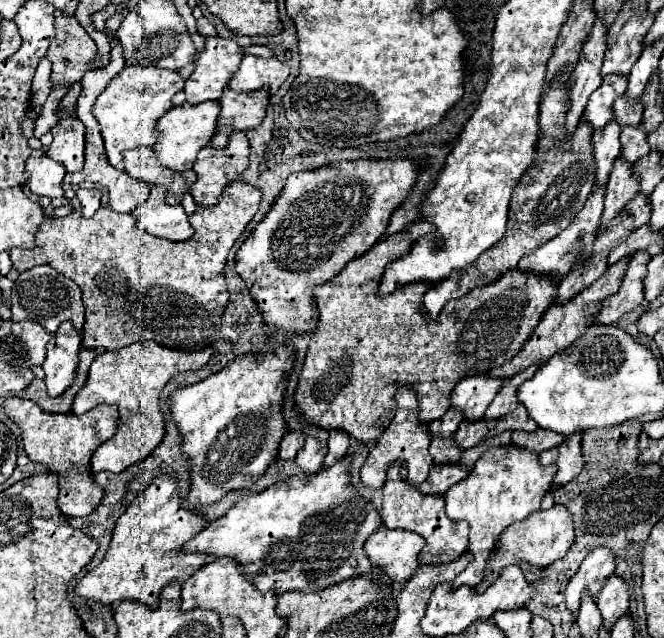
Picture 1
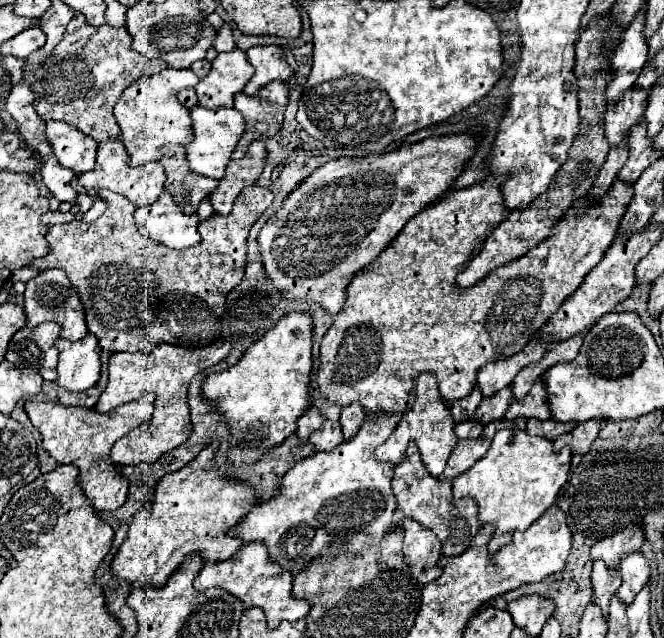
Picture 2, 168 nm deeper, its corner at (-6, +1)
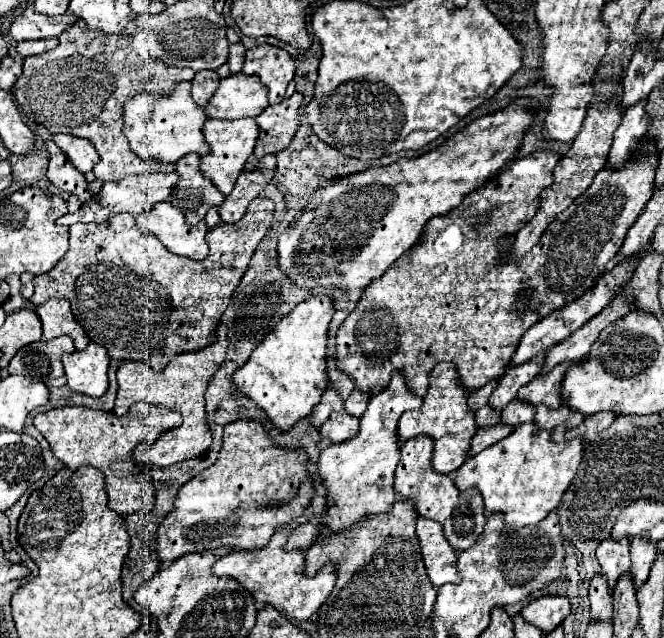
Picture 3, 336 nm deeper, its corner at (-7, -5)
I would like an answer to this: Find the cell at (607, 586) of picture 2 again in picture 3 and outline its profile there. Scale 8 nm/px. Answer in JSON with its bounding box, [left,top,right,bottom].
[597,538,631,590]

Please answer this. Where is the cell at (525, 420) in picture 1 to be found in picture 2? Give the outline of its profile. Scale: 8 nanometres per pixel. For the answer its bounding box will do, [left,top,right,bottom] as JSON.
[506,376,550,420]

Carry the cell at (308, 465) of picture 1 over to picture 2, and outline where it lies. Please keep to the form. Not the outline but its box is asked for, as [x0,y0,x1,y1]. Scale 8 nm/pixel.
[310,420,344,452]

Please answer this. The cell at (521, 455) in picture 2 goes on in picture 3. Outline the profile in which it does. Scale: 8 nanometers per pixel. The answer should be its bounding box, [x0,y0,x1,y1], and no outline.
[455,422,583,536]

